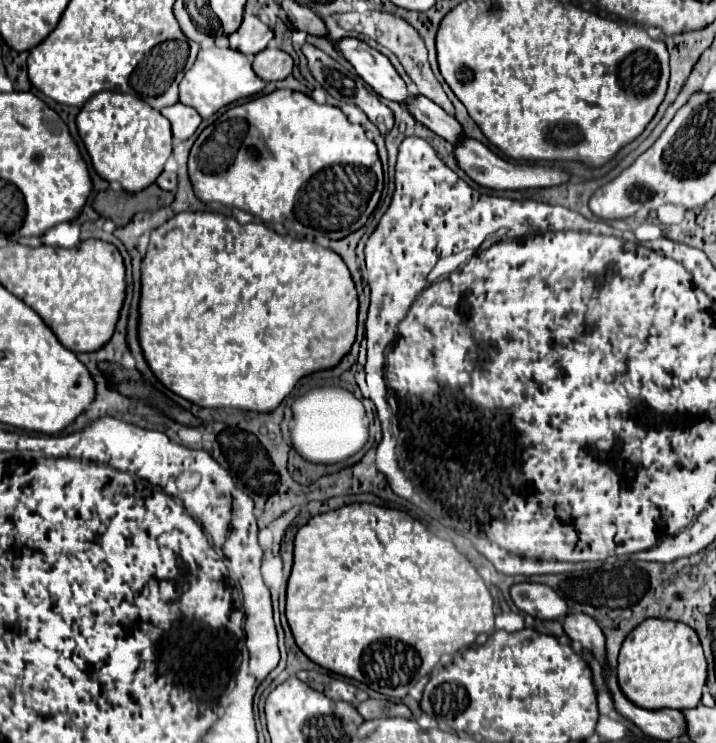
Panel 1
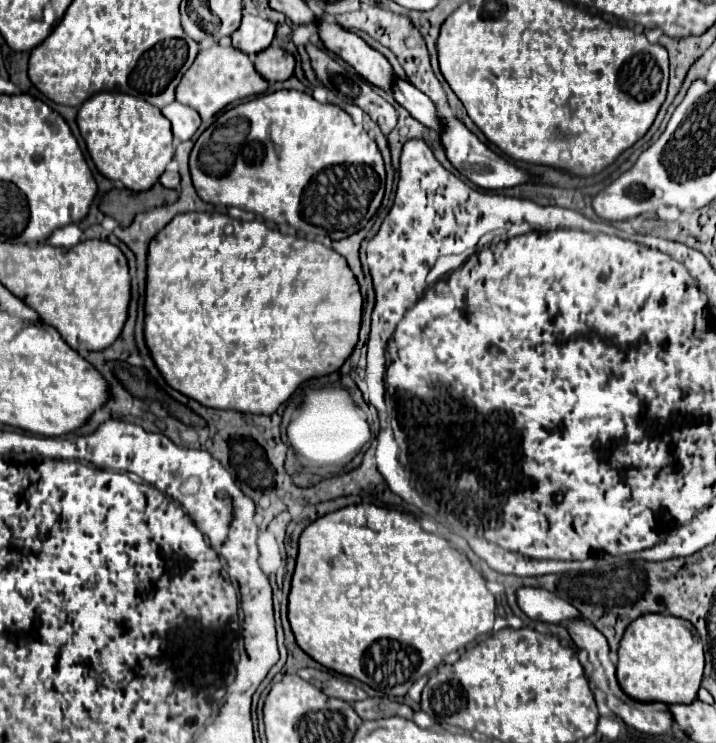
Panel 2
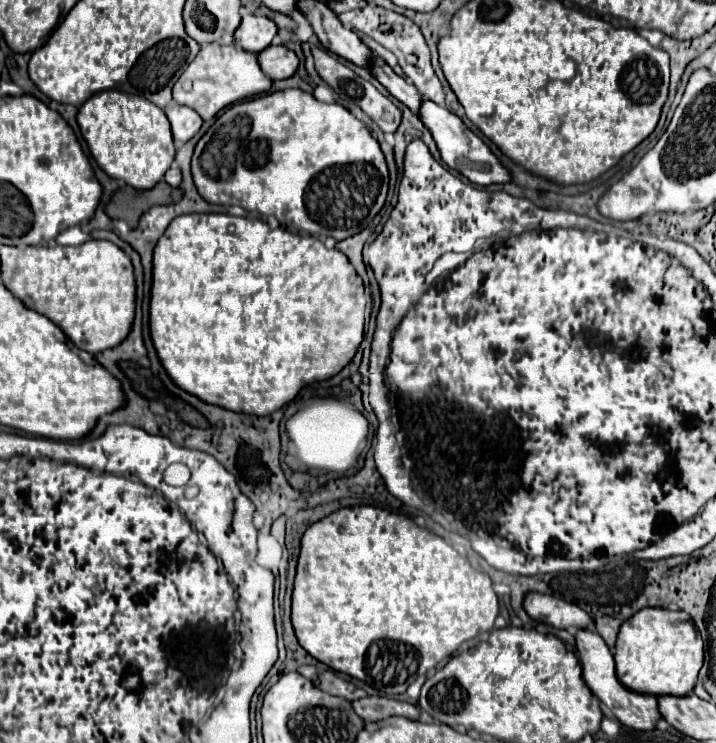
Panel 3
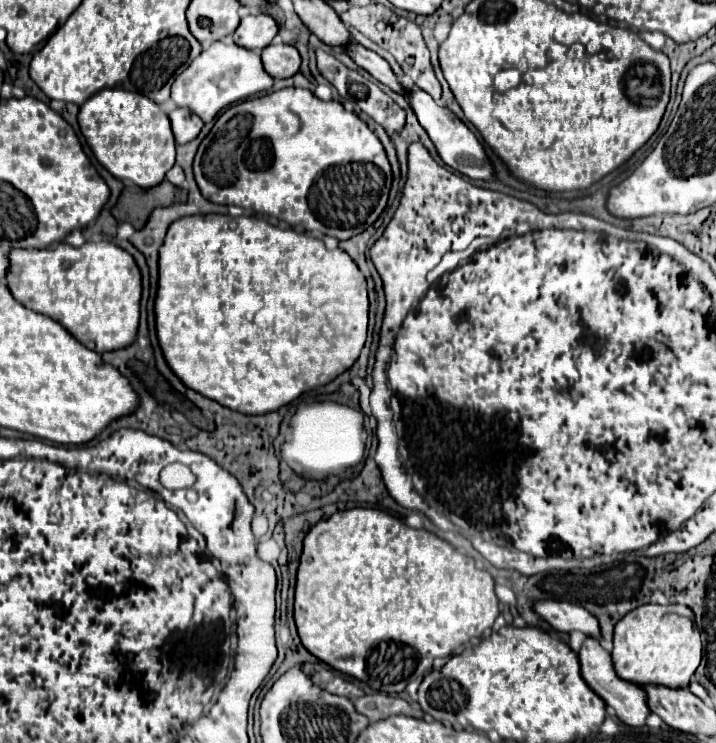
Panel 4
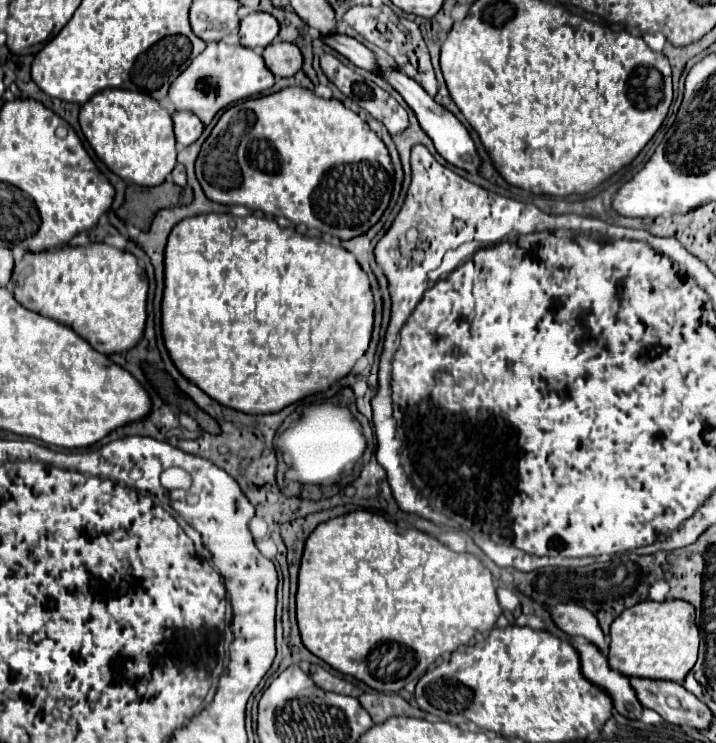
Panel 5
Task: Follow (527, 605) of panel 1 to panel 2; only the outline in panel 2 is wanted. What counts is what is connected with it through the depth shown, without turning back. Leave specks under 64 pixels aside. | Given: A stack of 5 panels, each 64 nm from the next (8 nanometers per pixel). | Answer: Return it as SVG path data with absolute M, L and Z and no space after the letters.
M520 588L518 592L520 610L532 620L544 620L548 624L564 624L580 618L580 612L566 600L550 594L542 588Z

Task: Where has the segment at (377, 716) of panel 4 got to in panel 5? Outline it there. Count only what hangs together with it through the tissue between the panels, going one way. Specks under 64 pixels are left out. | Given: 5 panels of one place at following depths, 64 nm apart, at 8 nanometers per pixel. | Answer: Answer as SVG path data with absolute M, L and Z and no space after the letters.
M374 692L374 694L362 694L358 700L368 710L374 724L382 724L384 720L388 720L392 716L416 716L416 718L426 716L420 708L414 708L400 694Z

